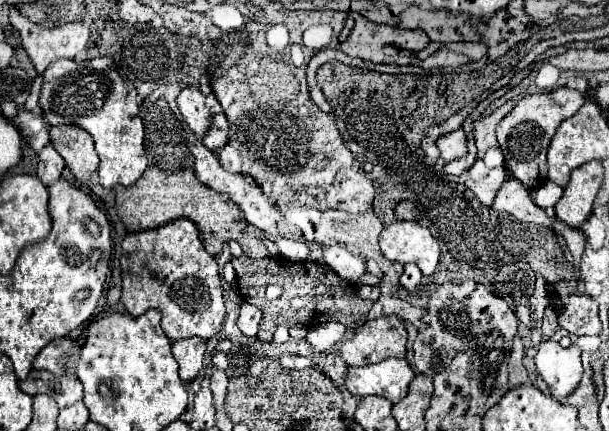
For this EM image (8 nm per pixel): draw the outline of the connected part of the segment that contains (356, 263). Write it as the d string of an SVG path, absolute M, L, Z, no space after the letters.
M327 245L323 249L323 259L325 263L345 281L349 283L357 283L357 279L365 273L365 261L363 257L357 257L349 251L345 251L343 245Z

